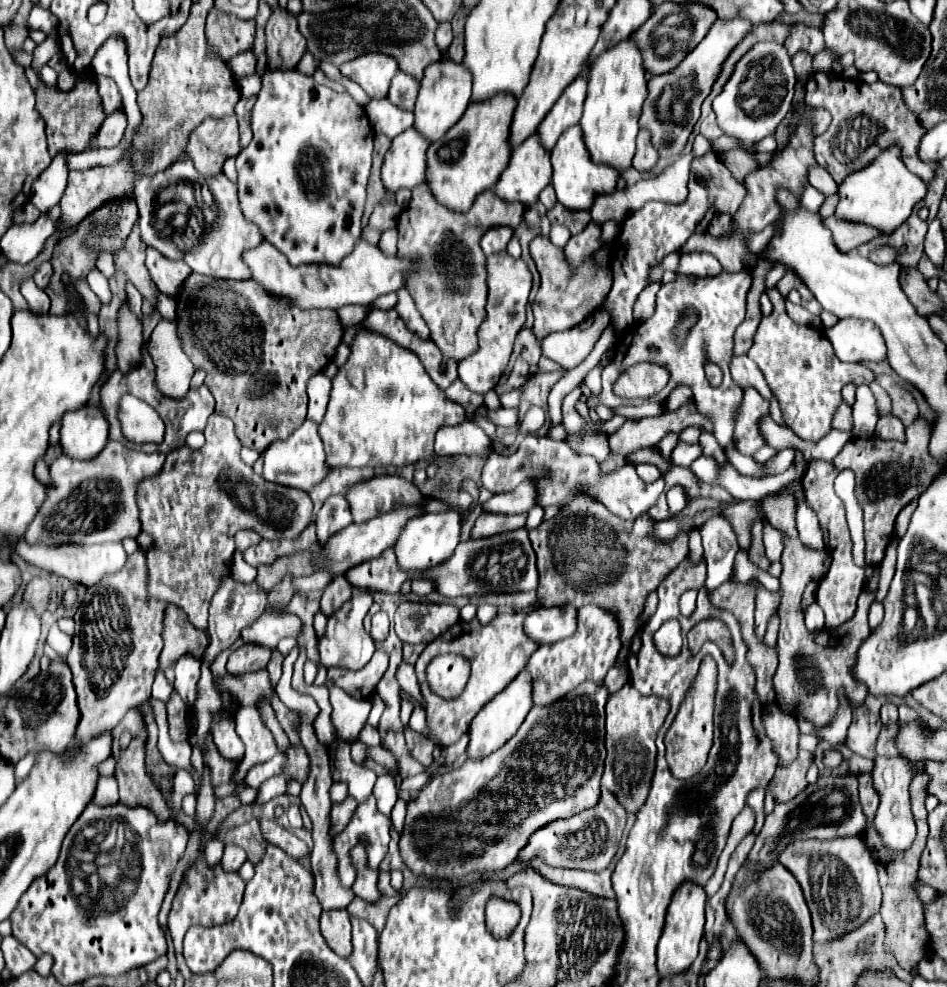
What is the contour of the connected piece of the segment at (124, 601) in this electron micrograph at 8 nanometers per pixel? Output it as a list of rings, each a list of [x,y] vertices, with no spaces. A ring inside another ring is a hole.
[[[138,547],[128,563],[114,575],[88,587],[74,615],[76,635],[66,657],[78,695],[80,721],[74,743],[90,743],[90,739],[114,729],[118,721],[142,701],[150,697],[158,655],[162,651],[162,613],[166,603],[148,599],[146,595],[146,563],[144,549]]]

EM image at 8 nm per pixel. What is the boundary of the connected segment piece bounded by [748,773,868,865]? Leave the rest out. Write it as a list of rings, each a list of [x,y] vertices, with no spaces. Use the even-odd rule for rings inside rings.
[[[824,775],[814,785],[808,785],[792,801],[774,803],[774,811],[766,817],[764,827],[748,855],[750,863],[772,863],[784,845],[796,839],[836,839],[862,835],[868,817],[858,803],[858,775]]]

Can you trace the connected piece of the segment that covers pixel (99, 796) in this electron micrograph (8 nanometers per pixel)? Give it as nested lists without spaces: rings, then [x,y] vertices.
[[[101,776],[98,779],[98,785],[96,785],[92,801],[96,805],[110,805],[110,803],[118,801],[118,784],[113,776]]]

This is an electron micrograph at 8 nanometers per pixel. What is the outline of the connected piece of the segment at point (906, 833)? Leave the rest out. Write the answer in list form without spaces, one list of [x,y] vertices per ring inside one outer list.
[[[876,757],[874,759],[874,769],[872,769],[872,781],[874,789],[880,795],[880,807],[874,815],[874,829],[882,837],[882,843],[886,849],[892,851],[904,851],[910,847],[916,835],[916,823],[910,807],[910,781],[912,781],[912,771],[910,771],[910,761],[908,759],[886,759],[886,757]]]

